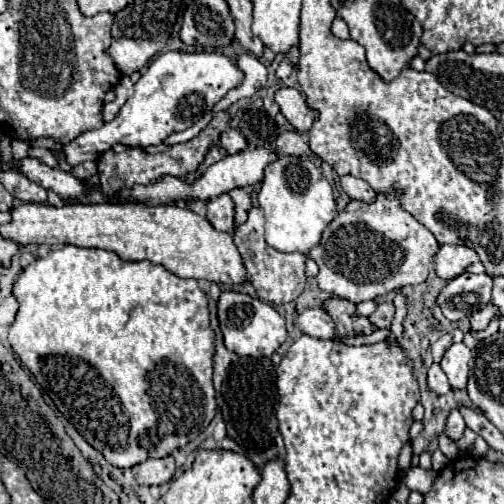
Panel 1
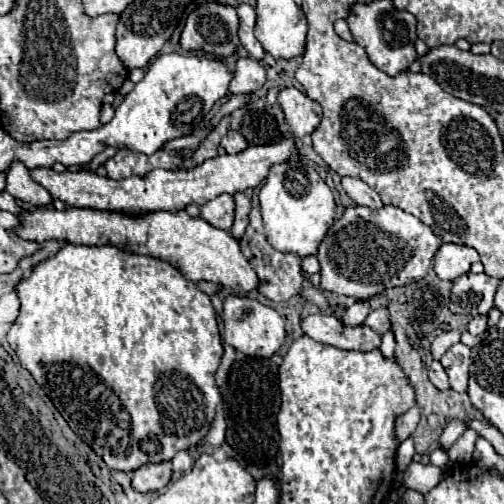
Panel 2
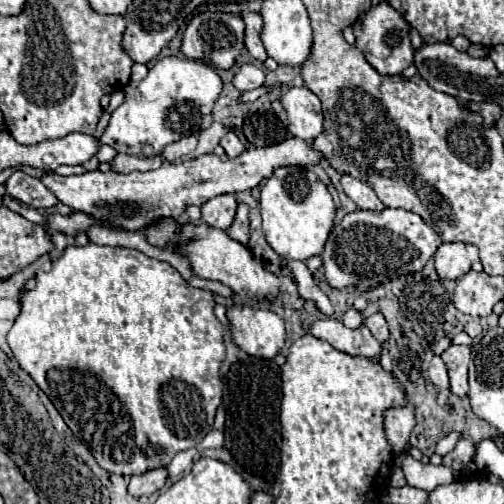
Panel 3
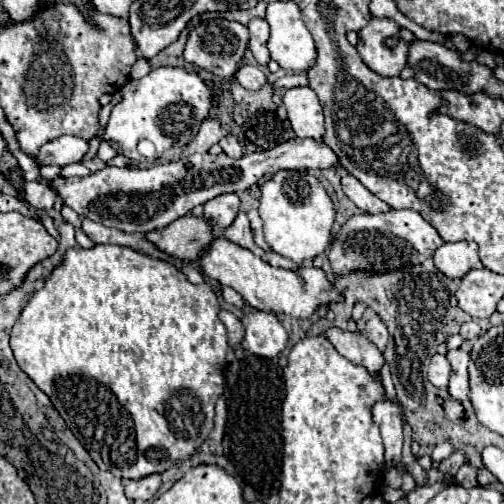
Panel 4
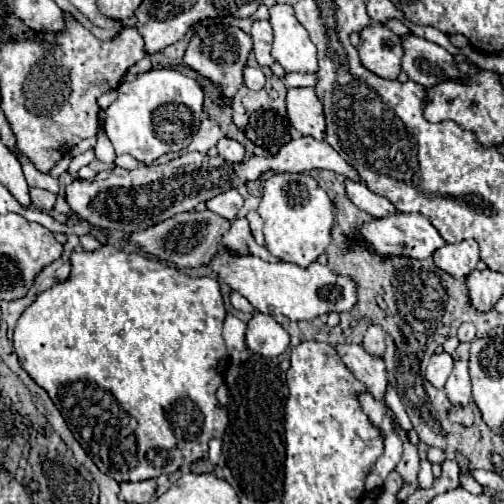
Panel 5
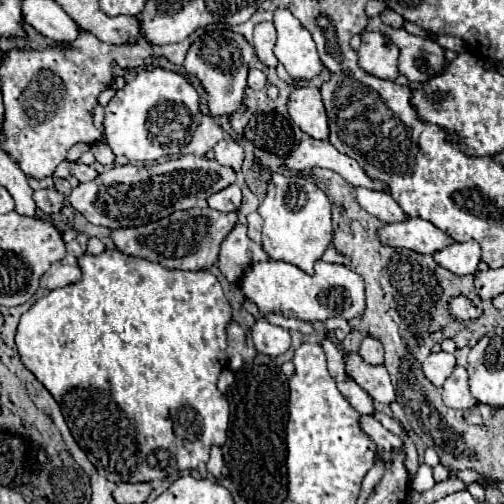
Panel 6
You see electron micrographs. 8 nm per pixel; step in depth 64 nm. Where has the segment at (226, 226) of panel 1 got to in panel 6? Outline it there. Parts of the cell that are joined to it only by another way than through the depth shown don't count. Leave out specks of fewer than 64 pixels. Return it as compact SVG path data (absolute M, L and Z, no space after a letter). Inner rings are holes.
M230 184L224 190L220 190L208 198L208 206L216 208L220 212L236 210L236 208L240 208L240 204L242 204L242 190L238 184Z

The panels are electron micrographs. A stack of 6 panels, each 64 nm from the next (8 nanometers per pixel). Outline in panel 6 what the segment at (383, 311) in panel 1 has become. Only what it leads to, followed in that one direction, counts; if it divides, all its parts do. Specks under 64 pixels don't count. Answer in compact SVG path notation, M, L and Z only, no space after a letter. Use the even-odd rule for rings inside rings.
M366 336L360 346L360 356L366 364L384 364L384 348L376 338Z

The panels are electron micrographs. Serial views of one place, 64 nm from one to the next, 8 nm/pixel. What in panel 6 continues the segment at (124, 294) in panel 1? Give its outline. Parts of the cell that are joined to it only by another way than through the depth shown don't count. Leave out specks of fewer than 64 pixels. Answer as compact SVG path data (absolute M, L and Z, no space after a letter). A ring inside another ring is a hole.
M104 250L98 256L84 254L80 260L82 268L82 280L52 290L48 296L42 296L36 300L36 304L20 318L18 332L16 332L16 346L20 352L20 358L24 360L24 366L46 386L46 390L54 396L54 400L60 404L62 414L66 418L66 424L78 442L78 446L86 452L88 460L96 466L96 470L120 484L120 482L152 482L156 478L168 478L176 476L176 472L182 470L196 470L200 464L208 462L210 448L212 446L224 446L228 422L230 422L230 410L228 400L222 392L218 392L216 382L226 368L226 326L232 322L232 308L222 292L220 282L216 276L208 270L200 272L182 272L182 270L166 270L160 264L152 264L142 258L124 256L118 250Z

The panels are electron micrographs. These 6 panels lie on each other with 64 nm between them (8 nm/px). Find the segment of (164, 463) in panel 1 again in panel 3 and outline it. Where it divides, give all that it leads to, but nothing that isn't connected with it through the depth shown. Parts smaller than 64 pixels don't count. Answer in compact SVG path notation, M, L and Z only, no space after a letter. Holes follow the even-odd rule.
M158 468L158 470L152 470L152 472L140 474L140 476L132 476L130 482L128 482L128 492L136 498L142 498L142 496L148 498L164 486L166 478L168 478L166 468Z

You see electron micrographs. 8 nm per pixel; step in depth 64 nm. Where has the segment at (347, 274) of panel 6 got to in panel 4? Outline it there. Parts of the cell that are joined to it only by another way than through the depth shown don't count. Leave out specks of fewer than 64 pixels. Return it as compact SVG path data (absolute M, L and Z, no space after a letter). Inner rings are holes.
M222 236L216 238L210 248L202 254L200 266L204 272L218 280L222 286L234 288L252 308L266 310L274 314L286 314L292 318L310 318L316 308L342 302L342 292L328 280L326 272L316 266L300 266L296 272L286 268L274 268L268 262L254 256Z

